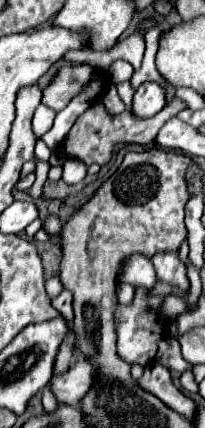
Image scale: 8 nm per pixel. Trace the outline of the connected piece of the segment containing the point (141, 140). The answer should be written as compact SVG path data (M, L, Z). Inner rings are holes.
M172 98L156 116L152 116L152 118L136 118L136 116L132 116L130 110L124 110L124 112L118 114L118 116L110 116L110 114L106 112L104 104L94 102L94 108L88 108L88 110L76 120L74 128L70 130L70 136L66 136L66 140L64 140L64 144L58 148L58 152L60 152L62 156L66 156L66 158L78 158L78 160L86 162L88 166L94 164L94 162L106 164L106 162L110 160L112 148L114 148L116 144L132 144L132 142L134 142L134 144L146 146L146 144L154 142L158 130L160 130L172 116L176 116L182 108L186 108L186 104L184 104L182 100L178 100L178 98Z

